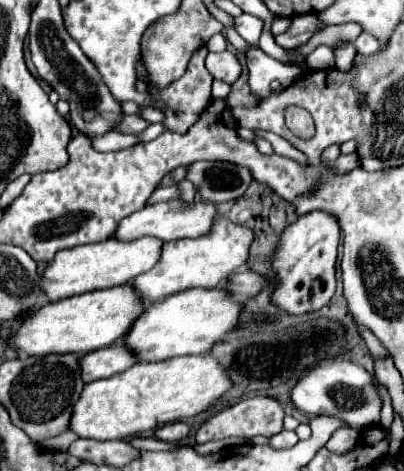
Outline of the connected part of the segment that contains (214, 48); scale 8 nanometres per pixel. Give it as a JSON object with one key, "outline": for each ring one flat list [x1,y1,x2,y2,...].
{"outline":[[216,34,212,36,206,43,206,48,209,52,222,52,225,51,227,48,227,40,226,38,221,34]]}

